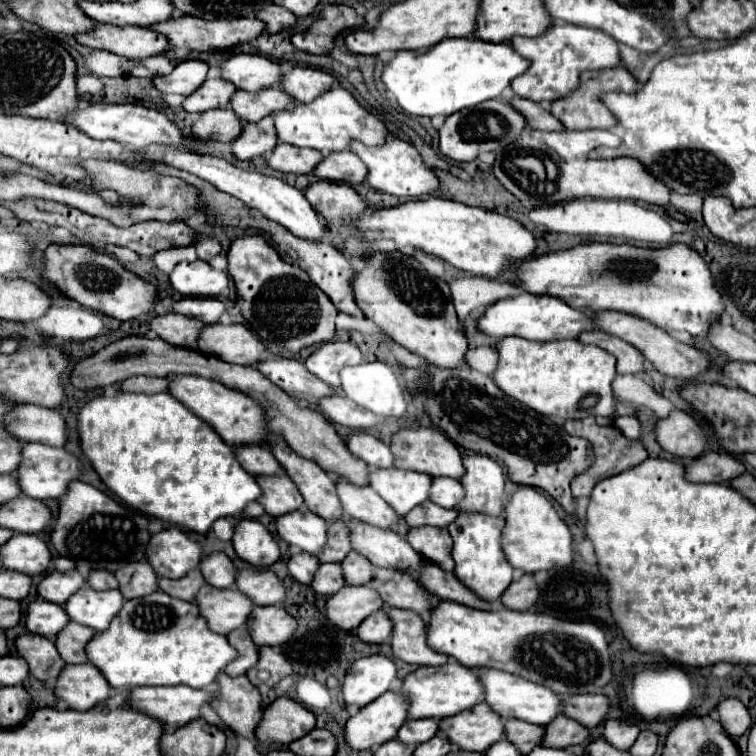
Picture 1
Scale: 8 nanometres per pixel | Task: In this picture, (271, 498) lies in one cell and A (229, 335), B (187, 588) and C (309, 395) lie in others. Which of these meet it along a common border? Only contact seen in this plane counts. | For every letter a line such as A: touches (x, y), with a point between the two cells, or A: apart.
A: apart
B: apart
C: apart

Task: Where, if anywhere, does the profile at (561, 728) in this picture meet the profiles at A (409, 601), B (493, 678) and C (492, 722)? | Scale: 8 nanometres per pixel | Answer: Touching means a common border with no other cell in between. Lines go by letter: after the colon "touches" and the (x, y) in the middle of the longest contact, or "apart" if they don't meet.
A: apart
B: touches (551, 719)
C: apart

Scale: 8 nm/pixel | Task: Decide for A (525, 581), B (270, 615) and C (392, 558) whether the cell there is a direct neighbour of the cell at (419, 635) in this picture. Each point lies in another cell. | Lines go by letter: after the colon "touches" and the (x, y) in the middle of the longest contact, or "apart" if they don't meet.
A: apart
B: apart
C: apart

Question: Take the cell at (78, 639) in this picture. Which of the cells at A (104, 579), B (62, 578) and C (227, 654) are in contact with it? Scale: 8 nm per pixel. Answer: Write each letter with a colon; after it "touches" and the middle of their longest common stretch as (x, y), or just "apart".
A: apart
B: apart
C: touches (85, 647)

